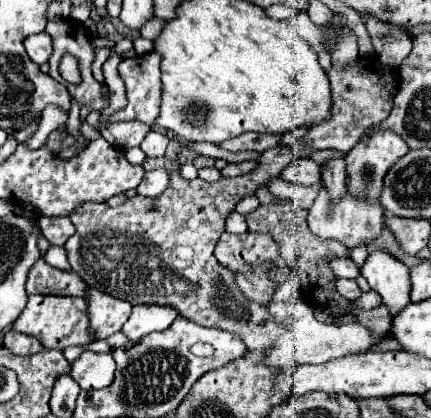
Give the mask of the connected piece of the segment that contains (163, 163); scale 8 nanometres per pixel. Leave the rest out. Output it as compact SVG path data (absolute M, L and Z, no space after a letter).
M276 146L276 148L270 148L260 154L260 160L258 160L258 166L254 172L236 176L236 178L220 178L218 182L210 184L200 178L184 180L180 176L180 164L166 156L146 158L142 162L142 168L146 172L156 170L156 168L168 170L168 174L170 174L168 188L158 198L134 196L116 208L110 208L106 204L96 204L96 202L82 204L70 216L72 224L76 226L76 234L72 238L68 238L68 242L64 246L68 252L68 262L72 266L72 272L76 272L88 286L92 286L104 294L112 294L114 298L124 298L130 304L174 306L180 312L180 316L190 318L192 322L196 322L200 326L220 328L220 330L228 330L228 332L242 336L242 340L246 342L246 346L250 350L268 350L268 346L272 346L272 342L280 334L284 334L284 330L288 330L290 322L278 322L268 314L266 306L248 302L240 294L232 272L228 268L220 266L218 260L214 258L214 246L216 246L220 234L224 232L226 216L230 212L234 212L238 200L242 200L244 196L256 194L256 190L260 186L268 186L276 176L280 176L284 166L288 166L292 160L294 160L292 148Z

